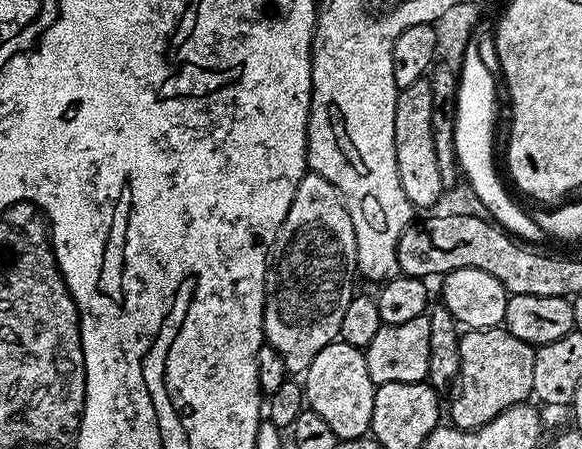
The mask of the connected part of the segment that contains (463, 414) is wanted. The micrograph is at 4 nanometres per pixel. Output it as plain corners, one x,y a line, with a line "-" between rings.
505,327
467,329
459,338
459,346
461,367
449,417
455,428
479,429
501,415
501,411
524,404
532,396
536,346
517,339

